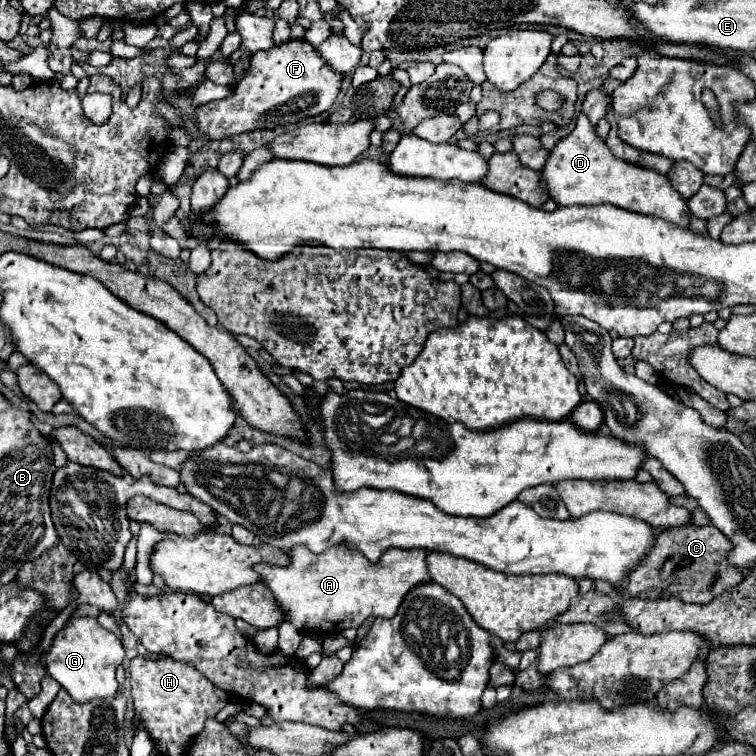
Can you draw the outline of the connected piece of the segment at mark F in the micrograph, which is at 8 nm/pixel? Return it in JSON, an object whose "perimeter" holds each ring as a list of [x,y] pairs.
{"perimeter":[[[286,41],[274,45],[268,51],[258,51],[252,55],[252,65],[236,85],[236,93],[222,101],[210,101],[198,107],[198,129],[210,139],[222,139],[254,129],[274,129],[278,125],[292,125],[308,117],[316,117],[328,111],[342,85],[342,75],[328,69],[326,61],[320,57],[308,41]]]}

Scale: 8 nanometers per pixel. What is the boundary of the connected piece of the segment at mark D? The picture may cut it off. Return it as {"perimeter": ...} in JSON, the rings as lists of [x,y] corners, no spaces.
{"perimeter":[[[580,111],[582,123],[562,139],[548,157],[548,163],[542,169],[542,181],[548,187],[550,197],[558,205],[598,205],[610,203],[634,213],[660,217],[680,227],[688,227],[690,209],[686,201],[676,193],[666,175],[660,175],[652,169],[640,169],[628,161],[612,157],[604,139],[596,135],[596,127]]]}

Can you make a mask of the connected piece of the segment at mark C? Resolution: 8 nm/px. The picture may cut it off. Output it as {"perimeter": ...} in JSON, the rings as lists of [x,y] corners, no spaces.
{"perimeter":[[[714,525],[706,527],[674,527],[660,531],[654,549],[644,563],[630,573],[628,595],[656,600],[661,597],[680,597],[686,603],[708,603],[716,595],[736,587],[746,577],[746,569],[732,569],[728,565],[728,539]]]}

